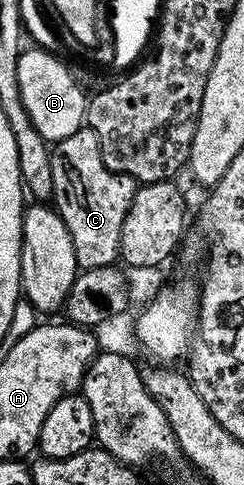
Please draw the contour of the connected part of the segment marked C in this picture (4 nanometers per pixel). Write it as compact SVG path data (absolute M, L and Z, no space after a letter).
M86 127L73 131L73 135L65 139L54 142L51 149L51 170L53 171L53 208L61 215L73 239L75 258L80 270L116 264L120 260L121 223L125 223L125 215L129 211L129 203L133 203L137 183L129 175L114 173L109 167L105 167L105 159L101 159L101 143L97 143L95 132Z

